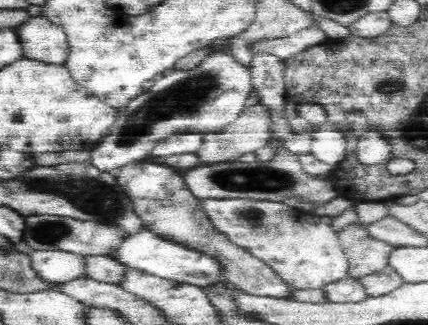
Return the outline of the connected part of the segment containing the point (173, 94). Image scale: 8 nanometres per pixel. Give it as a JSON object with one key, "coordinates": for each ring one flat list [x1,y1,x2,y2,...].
{"coordinates":[[228,54,206,56,190,70,174,70,155,78,153,86,118,109,116,123,90,151,92,165,111,172,152,155,156,144,183,132,220,132,247,109,251,72]]}

